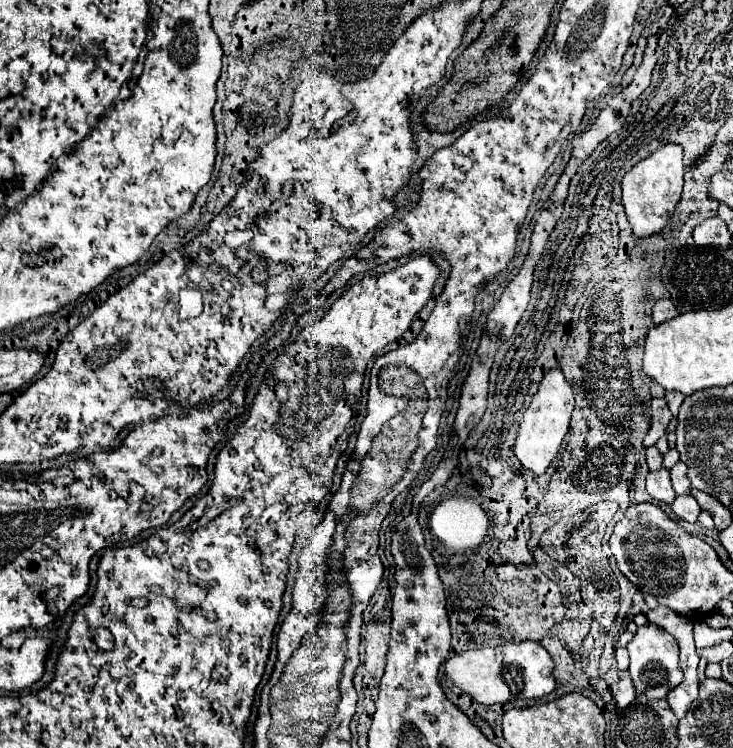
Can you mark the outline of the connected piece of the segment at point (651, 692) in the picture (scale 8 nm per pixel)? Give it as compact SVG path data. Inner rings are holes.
M644 625L638 627L634 639L628 643L628 651L630 651L630 677L634 681L634 689L636 693L646 695L648 699L666 699L666 695L682 683L684 675L680 669L680 649L678 649L678 641L666 633L664 629L656 627L656 625Z

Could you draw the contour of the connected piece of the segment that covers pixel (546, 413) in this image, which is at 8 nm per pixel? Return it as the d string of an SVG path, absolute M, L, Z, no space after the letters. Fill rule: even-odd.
M550 369L544 375L542 383L538 385L538 391L532 397L532 403L522 417L518 437L514 441L514 455L518 457L518 461L522 463L524 469L528 469L536 475L546 473L546 469L550 467L552 459L556 457L556 453L560 449L564 435L568 433L572 407L574 407L574 393L572 393L570 383L564 379L560 369Z

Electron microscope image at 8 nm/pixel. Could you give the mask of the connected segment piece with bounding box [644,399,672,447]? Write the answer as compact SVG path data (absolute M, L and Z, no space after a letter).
M652 399L650 415L652 415L652 421L650 421L650 431L644 437L644 447L654 445L666 433L666 427L668 427L668 423L672 419L672 413L670 413L670 409L666 405L666 399Z

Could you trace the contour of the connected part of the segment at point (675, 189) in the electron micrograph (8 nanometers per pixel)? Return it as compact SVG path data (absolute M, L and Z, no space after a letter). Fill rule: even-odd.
M674 143L656 149L650 157L636 163L624 175L624 179L622 179L622 205L624 205L626 217L628 217L636 237L650 237L650 235L660 233L666 227L670 215L674 213L674 207L680 201L682 183L684 183L682 147L674 145Z

